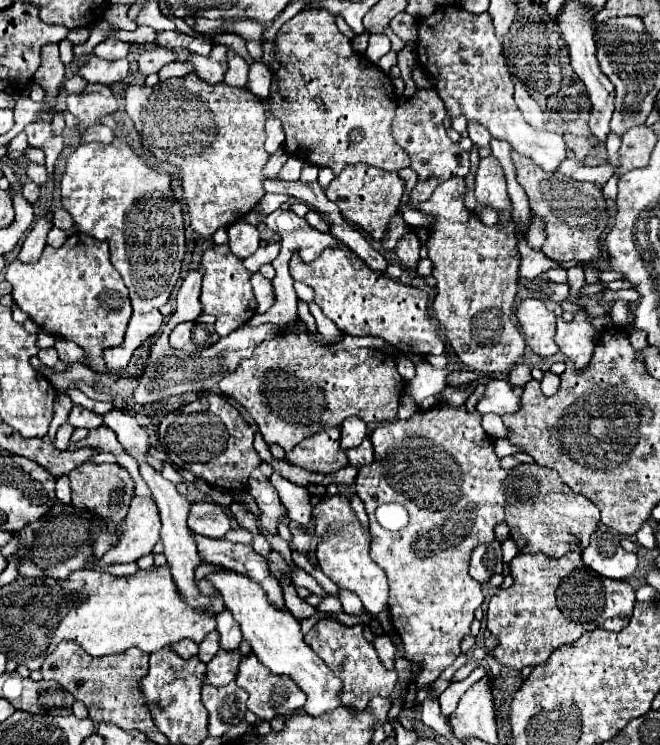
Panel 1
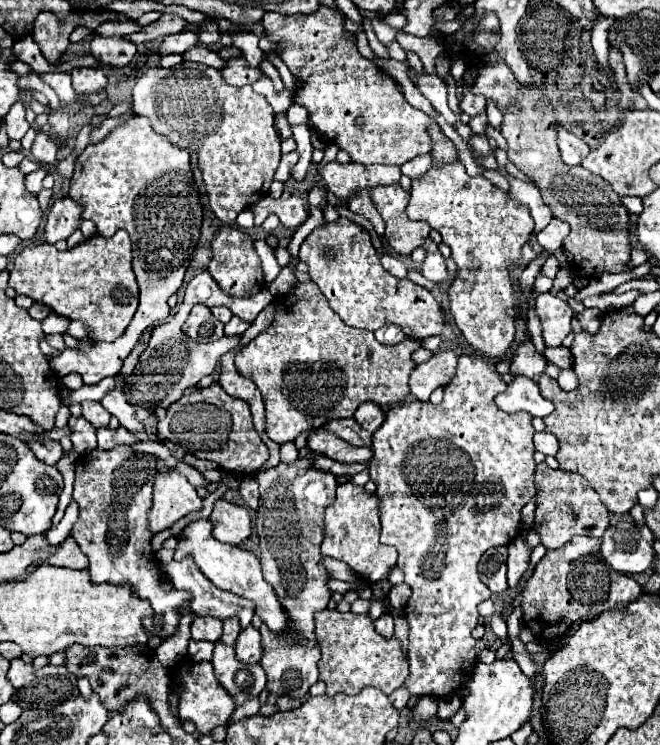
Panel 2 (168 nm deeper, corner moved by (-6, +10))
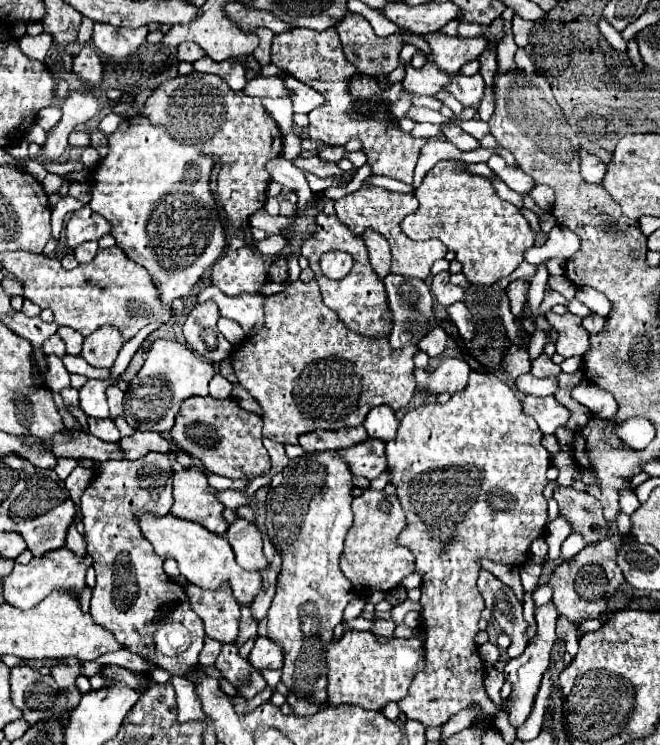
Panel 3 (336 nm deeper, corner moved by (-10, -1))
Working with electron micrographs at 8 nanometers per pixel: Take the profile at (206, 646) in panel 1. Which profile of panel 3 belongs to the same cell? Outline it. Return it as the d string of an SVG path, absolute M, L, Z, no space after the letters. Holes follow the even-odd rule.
M246 605L246 607L242 607L242 621L240 621L240 635L238 635L238 641L236 641L236 645L240 647L240 645L244 645L250 637L254 637L256 635L256 625L258 625L258 621L250 615L250 605Z

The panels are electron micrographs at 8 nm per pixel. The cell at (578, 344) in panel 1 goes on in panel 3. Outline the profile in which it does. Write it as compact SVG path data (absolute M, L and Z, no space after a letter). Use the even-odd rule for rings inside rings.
M590 313L588 317L584 317L584 321L582 321L582 325L584 325L584 329L588 331L588 333L600 333L602 331L602 327L604 327L604 317L600 317L600 315L596 315L596 313Z

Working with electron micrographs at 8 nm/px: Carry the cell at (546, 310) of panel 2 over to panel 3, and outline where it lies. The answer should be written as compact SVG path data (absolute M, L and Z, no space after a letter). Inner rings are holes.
M550 311L546 319L558 331L556 351L560 355L582 357L590 349L590 333L582 327L582 317L572 313L556 315L554 311Z

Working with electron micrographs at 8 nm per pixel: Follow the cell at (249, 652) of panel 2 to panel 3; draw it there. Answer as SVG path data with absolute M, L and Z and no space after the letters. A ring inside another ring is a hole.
M260 637L256 639L248 661L256 669L282 669L282 647L268 637Z

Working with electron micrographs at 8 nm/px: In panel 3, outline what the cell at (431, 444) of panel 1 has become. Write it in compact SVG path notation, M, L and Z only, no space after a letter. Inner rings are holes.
M472 371L470 373L470 381L466 385L466 389L454 393L450 397L448 403L428 403L428 405L422 405L410 413L406 413L400 421L400 427L398 427L398 435L394 441L388 441L386 443L386 457L388 457L388 471L392 473L392 483L396 485L396 495L402 503L402 509L406 511L406 519L408 519L408 525L406 529L400 533L398 541L402 545L406 545L414 555L416 555L416 571L422 575L422 633L424 633L424 649L426 649L426 667L422 673L418 673L408 689L408 695L398 701L398 707L400 711L412 719L412 721L420 721L424 727L438 727L438 725L444 725L452 715L456 715L458 711L470 707L470 705L478 705L484 709L484 713L490 713L494 715L498 711L498 707L492 703L492 699L486 695L486 689L484 689L484 665L482 665L482 659L478 655L478 647L476 647L476 633L478 633L478 621L480 621L480 613L484 609L484 599L482 595L478 593L478 587L476 587L476 579L478 579L478 571L480 571L480 563L478 559L480 557L488 557L492 559L494 563L504 563L504 565L514 565L514 567L520 567L524 565L528 559L530 559L530 545L534 539L542 537L544 535L544 529L546 529L546 523L548 523L548 505L546 505L546 497L544 497L544 487L548 485L548 479L546 479L546 471L550 469L552 461L550 461L550 453L542 447L542 431L538 429L536 421L526 415L522 411L522 403L520 399L514 395L514 391L504 383L500 381L494 373L476 373Z

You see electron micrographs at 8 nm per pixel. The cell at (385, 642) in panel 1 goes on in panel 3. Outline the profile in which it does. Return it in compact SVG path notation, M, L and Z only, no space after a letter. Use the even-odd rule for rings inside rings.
M376 619L370 631L372 631L374 635L378 635L378 637L390 639L390 637L394 635L394 621L384 621L384 619Z

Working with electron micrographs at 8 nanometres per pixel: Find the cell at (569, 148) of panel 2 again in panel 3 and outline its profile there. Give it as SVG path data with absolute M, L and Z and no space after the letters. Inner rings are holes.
M580 153L582 157L582 163L580 163L580 171L582 171L582 177L588 181L588 183L602 183L604 175L606 175L606 163L602 163L596 155L590 155L590 153Z

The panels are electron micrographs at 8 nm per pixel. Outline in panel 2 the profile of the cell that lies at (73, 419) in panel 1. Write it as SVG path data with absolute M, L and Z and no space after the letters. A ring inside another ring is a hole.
M82 402L82 416L94 426L94 428L100 428L100 426L108 426L110 422L110 414L102 408L100 402Z

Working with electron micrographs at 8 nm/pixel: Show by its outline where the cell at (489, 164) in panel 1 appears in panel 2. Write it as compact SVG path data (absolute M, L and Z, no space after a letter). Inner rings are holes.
M472 136L472 146L474 146L474 150L476 150L476 154L478 154L480 158L486 158L486 156L494 154L494 150L490 148L486 136Z

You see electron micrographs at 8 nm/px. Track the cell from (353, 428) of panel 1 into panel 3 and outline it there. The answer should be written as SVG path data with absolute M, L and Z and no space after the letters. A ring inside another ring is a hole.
M382 405L382 407L374 407L370 411L370 415L366 415L364 427L368 431L368 437L390 441L396 435L398 419L396 419L396 413L390 407Z

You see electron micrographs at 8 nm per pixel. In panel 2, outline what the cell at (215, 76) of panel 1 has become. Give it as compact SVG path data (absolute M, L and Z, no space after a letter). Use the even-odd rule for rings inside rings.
M236 56L236 58L226 60L226 64L224 64L224 68L220 72L222 72L224 80L228 84L232 84L232 86L252 84L252 82L256 82L262 76L260 68L250 68L248 62L242 56Z

